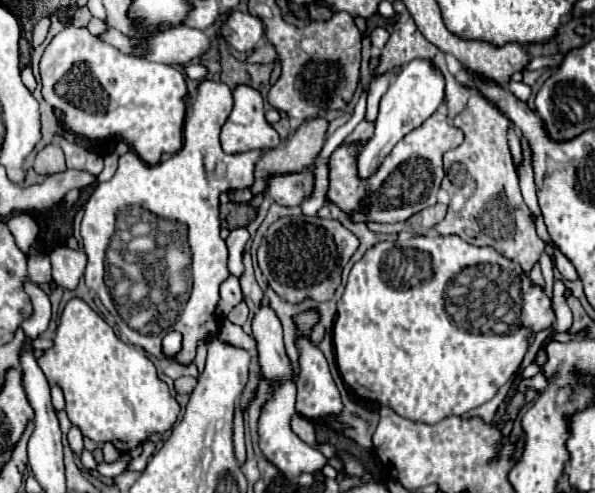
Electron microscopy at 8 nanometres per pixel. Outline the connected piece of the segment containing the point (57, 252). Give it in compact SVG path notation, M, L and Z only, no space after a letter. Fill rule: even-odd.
M59 245L51 249L49 259L53 267L53 281L65 289L75 289L87 263L83 249L71 249L67 245Z

